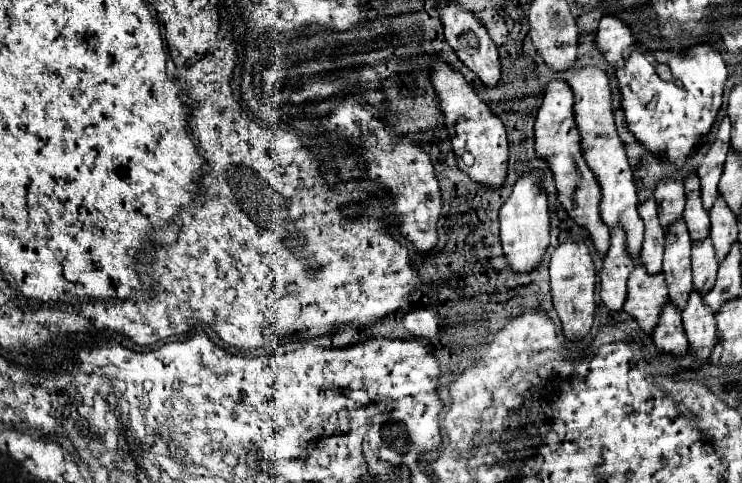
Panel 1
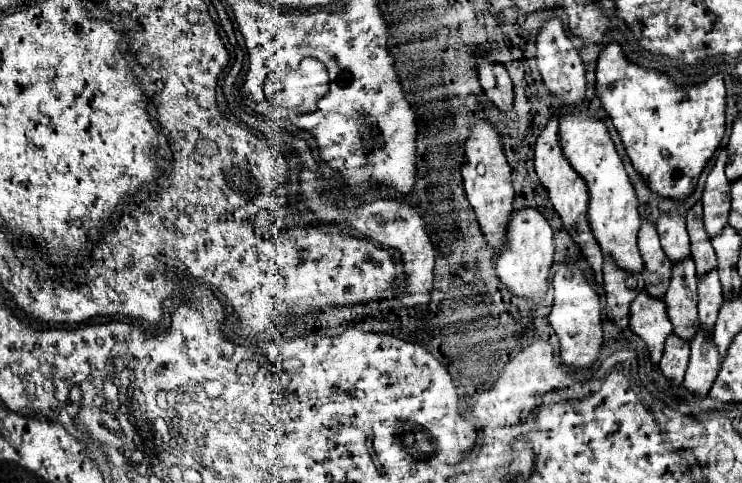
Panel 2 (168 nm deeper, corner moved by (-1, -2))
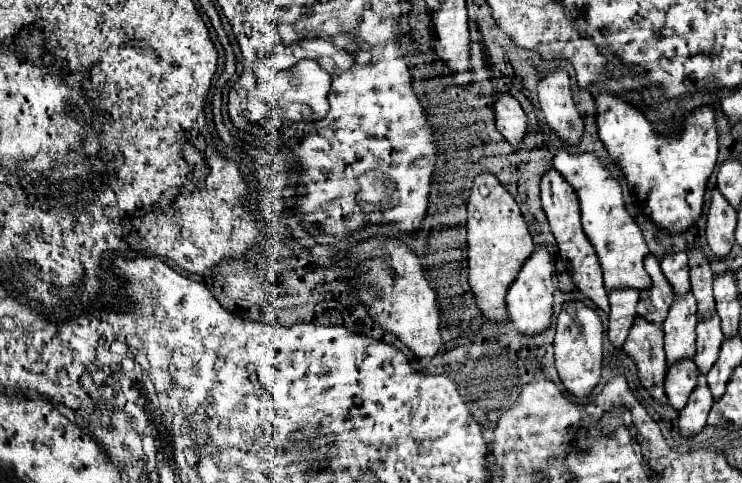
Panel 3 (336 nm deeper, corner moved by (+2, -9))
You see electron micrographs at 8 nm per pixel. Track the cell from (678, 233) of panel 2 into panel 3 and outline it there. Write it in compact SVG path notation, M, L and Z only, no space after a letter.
M671 252L661 258L661 270L669 284L673 286L675 294L685 294L689 286L689 266L685 252Z

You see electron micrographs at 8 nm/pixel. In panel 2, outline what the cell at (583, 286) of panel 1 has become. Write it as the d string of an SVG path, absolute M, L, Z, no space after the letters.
M560 265L552 285L554 285L554 305L548 319L560 339L560 359L564 365L588 369L598 359L604 341L600 299L576 265Z

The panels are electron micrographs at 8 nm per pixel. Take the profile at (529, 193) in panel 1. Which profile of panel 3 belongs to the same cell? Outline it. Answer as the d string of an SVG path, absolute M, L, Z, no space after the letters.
M535 246L533 254L525 260L521 266L517 278L507 290L507 312L515 324L515 328L521 334L539 334L549 328L551 324L551 314L553 314L553 284L551 284L551 274L553 274L553 264L551 264L551 254L543 246Z

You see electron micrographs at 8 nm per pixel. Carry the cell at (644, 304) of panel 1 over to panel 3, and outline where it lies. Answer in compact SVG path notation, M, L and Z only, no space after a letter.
M637 316L623 344L623 350L635 360L639 370L639 380L647 388L647 392L661 404L667 404L667 398L663 392L667 358L663 350L661 326Z

